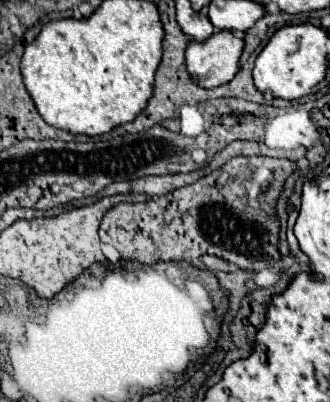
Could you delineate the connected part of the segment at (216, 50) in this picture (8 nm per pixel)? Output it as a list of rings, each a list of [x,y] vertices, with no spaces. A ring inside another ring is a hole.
[[[225,30],[215,32],[207,42],[191,42],[185,50],[185,66],[195,84],[201,88],[217,88],[233,80],[239,72],[239,56],[243,40]]]

